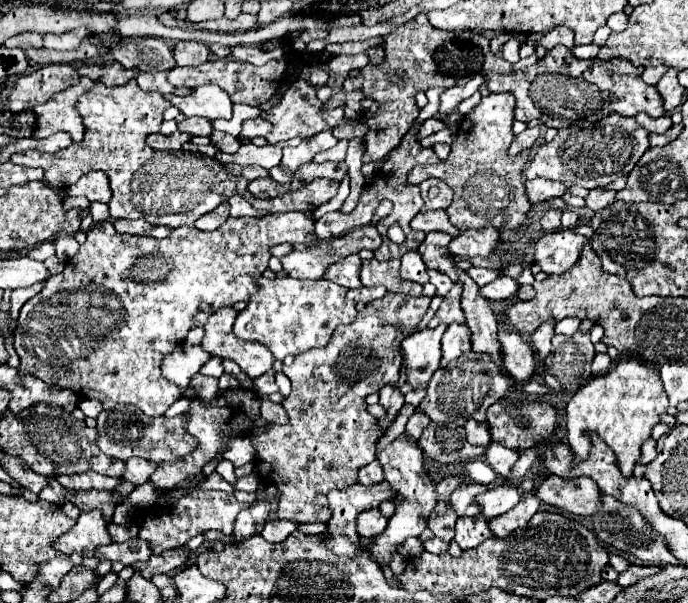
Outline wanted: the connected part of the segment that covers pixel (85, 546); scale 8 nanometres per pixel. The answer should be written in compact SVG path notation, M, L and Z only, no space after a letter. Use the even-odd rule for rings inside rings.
M90 510L90 512L82 512L80 518L76 520L76 526L70 528L66 534L62 534L62 536L58 538L58 546L54 546L54 542L52 542L52 548L58 550L58 552L62 552L62 554L68 554L68 556L70 556L70 554L92 556L98 546L110 544L110 542L112 542L112 540L110 540L110 534L108 534L108 530L106 530L106 520L102 518L102 514L98 514L98 510Z

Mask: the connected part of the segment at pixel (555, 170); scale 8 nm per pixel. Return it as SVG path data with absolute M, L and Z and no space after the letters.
M610 114L598 120L596 124L584 120L584 126L572 124L558 132L560 134L552 142L540 146L534 160L528 164L526 168L528 180L542 176L542 178L558 180L566 188L578 184L588 190L598 186L608 186L610 182L628 176L630 170L636 166L636 162L642 158L642 154L650 148L648 132L634 118L626 118L620 114Z

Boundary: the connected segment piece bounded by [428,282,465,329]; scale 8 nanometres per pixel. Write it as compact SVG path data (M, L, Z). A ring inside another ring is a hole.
M456 282L450 290L450 294L446 294L446 298L442 300L436 316L432 318L428 324L428 328L436 328L438 324L452 324L452 322L465 323L464 312L461 308L462 284Z

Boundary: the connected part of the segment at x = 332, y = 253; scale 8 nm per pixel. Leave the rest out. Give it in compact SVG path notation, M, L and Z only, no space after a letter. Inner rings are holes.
M336 238L336 242L320 242L318 246L306 248L302 252L292 250L290 254L286 254L284 258L280 258L282 268L292 276L292 278L310 278L310 280L318 280L324 276L326 268L330 264L334 264L336 260L340 260L338 254L338 244L340 240Z

